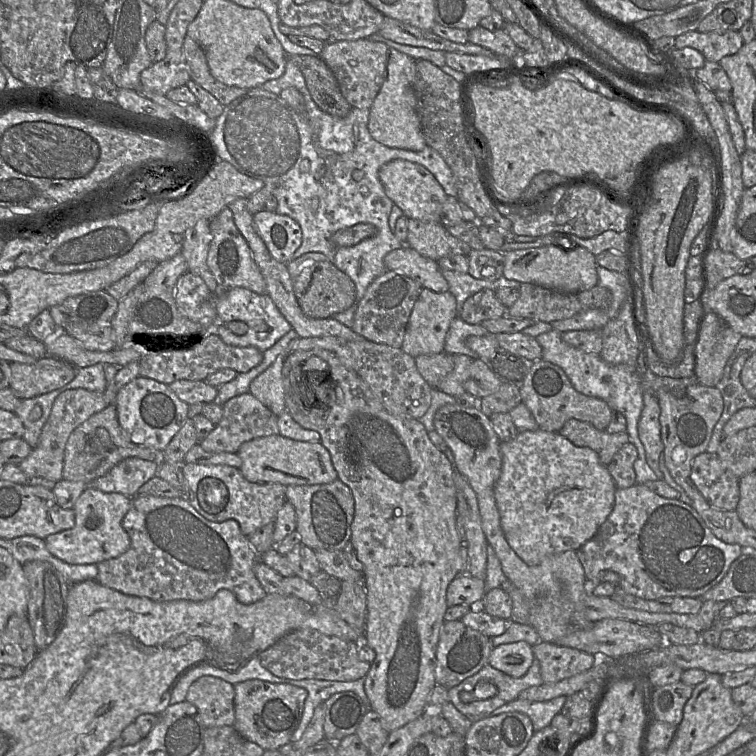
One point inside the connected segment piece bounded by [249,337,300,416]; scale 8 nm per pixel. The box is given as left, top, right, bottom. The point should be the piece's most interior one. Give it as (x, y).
(268, 387)

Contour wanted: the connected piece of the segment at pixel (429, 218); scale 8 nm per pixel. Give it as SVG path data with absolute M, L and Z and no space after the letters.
M395 159L381 166L378 176L385 194L403 211L405 216L423 222L441 221L442 207L447 194L427 168L415 162Z

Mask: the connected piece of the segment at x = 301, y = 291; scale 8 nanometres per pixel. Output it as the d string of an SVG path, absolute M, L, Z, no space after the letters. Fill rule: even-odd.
M331 260L310 263L293 279L294 291L303 313L313 319L333 318L348 310L355 302L356 287L348 275Z

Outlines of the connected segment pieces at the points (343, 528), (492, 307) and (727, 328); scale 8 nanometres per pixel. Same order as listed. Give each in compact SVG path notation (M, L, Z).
M336 479L329 484L286 486L286 501L295 508L296 531L301 537L302 544L314 551L342 551L350 542L355 500L350 488L341 480Z
M482 289L467 298L459 312L459 317L469 324L481 324L484 320L497 319L507 314L505 307L496 297L496 293L491 289Z
M717 313L705 314L695 346L695 375L699 383L717 387L742 337Z

